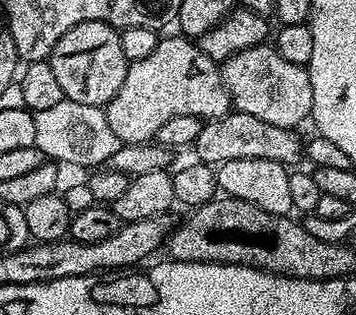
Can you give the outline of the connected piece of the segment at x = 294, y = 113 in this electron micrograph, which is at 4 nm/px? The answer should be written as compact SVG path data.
M270 43L258 44L233 54L222 61L221 71L234 111L253 114L253 118L261 118L261 122L270 122L272 126L294 129L298 129L299 123L310 117L313 86L306 67L285 62L285 58L281 58Z

